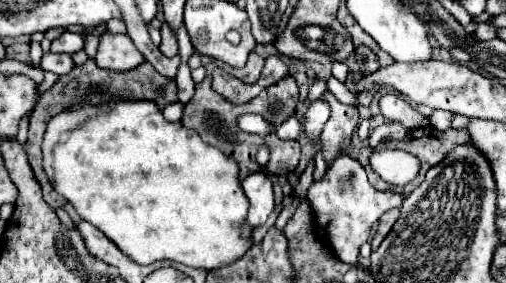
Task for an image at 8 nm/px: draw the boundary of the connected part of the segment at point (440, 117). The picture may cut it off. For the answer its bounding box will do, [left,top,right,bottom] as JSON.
[429,109,453,131]

